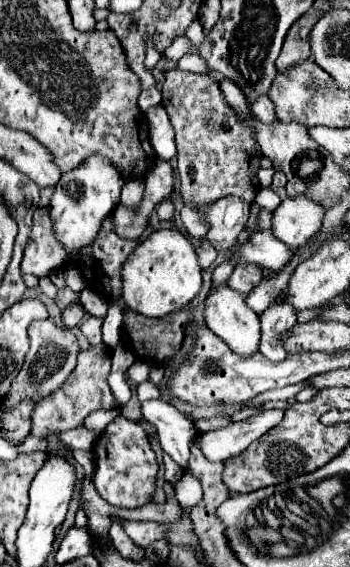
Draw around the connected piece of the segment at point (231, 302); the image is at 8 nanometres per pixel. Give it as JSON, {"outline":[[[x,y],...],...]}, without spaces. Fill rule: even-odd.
{"outline":[[[227,285],[219,287],[215,293],[211,293],[205,299],[205,323],[207,327],[219,335],[229,349],[233,349],[237,355],[245,357],[245,355],[255,355],[259,351],[259,341],[261,341],[261,329],[259,329],[259,315],[255,311],[251,311],[245,305],[245,295],[231,291]]]}

